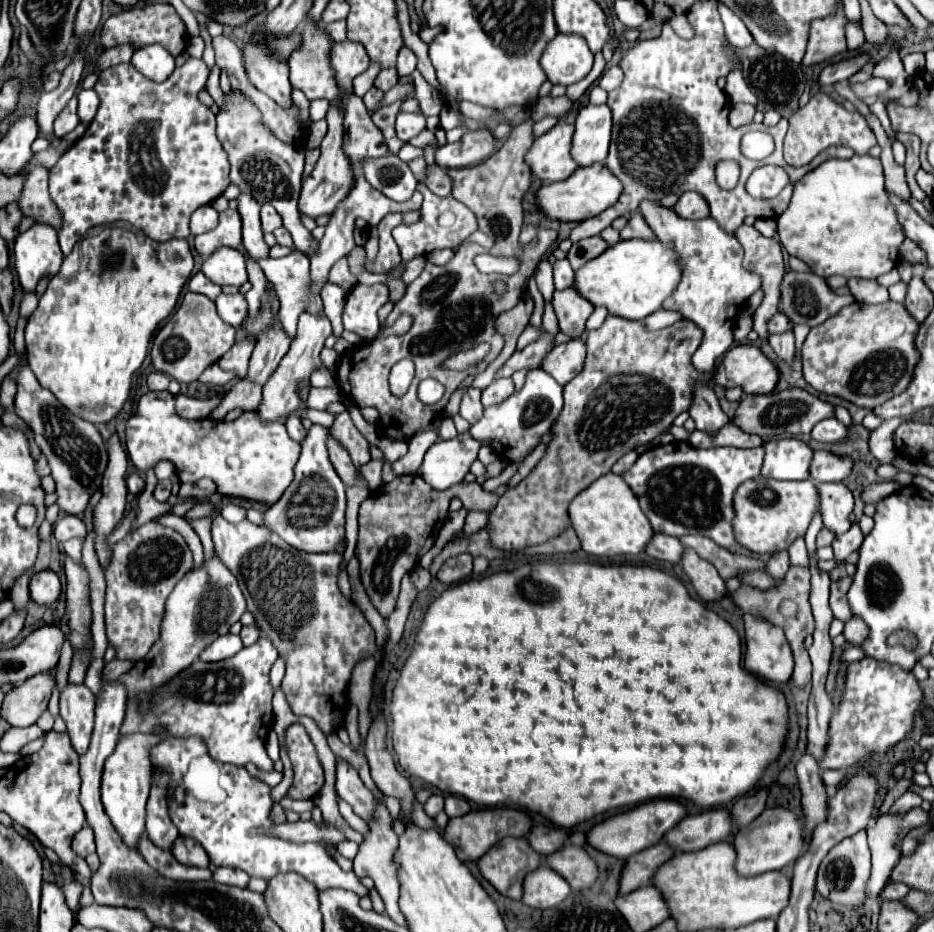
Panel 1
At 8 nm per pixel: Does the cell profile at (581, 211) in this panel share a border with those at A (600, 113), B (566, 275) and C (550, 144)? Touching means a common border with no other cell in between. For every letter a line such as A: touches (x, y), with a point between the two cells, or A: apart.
A: touches (591, 165)
B: apart
C: touches (561, 180)

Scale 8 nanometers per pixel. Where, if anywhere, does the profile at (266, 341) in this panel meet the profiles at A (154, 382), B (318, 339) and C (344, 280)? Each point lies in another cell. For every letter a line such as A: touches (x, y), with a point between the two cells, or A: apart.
A: apart
B: touches (279, 362)
C: apart

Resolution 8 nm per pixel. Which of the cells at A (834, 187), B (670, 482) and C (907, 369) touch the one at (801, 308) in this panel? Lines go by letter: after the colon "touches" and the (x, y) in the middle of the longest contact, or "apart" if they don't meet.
A: touches (817, 274)
B: apart
C: touches (833, 315)

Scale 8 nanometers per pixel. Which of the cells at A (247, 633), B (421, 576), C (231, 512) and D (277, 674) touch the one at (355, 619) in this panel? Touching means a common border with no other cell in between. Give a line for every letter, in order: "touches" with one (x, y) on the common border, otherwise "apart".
A: touches (258, 629)
B: apart
C: touches (231, 522)
D: touches (285, 668)

